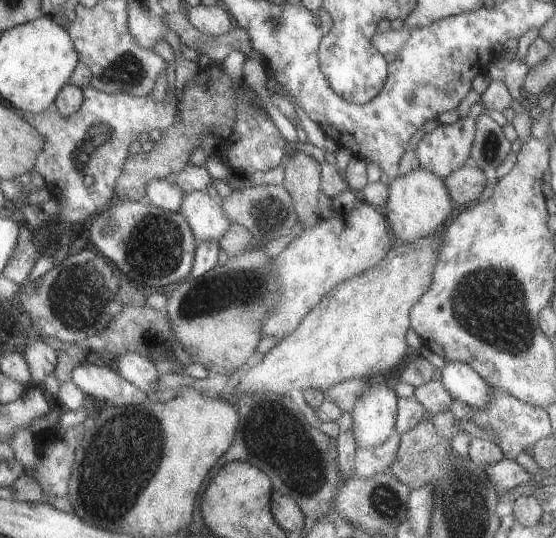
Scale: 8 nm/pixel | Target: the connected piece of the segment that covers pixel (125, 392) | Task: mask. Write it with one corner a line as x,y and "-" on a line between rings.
92,359
75,366
71,372
71,381
101,404
112,402
116,406
128,406
148,400
143,390
122,378
118,371
107,366
95,365

